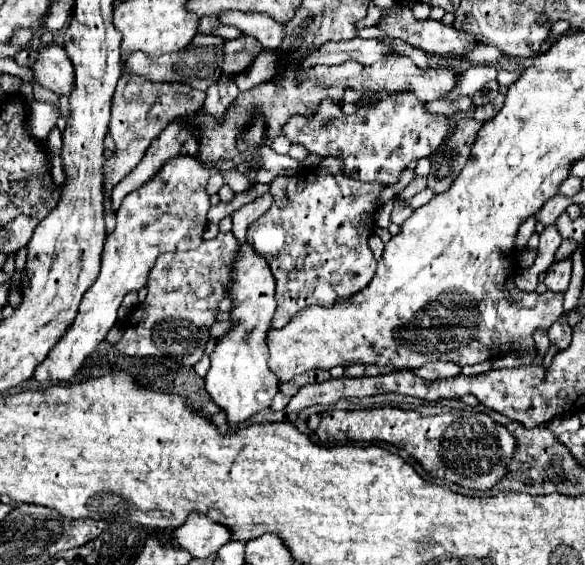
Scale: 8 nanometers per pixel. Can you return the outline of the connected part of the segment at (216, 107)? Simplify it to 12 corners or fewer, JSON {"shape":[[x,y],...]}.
{"shape":[[221,76],[207,88],[203,112],[223,122],[239,94]]}

